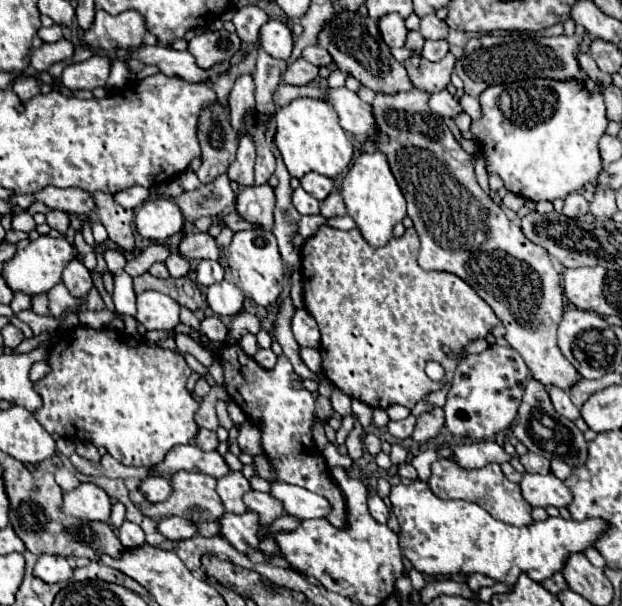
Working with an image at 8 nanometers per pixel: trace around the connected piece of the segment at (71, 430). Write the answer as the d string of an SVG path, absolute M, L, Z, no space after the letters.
M77 325L73 327L65 337L57 339L51 349L49 349L49 357L47 357L47 365L51 367L49 375L45 375L41 381L35 383L35 391L41 395L43 399L43 407L37 409L33 413L33 417L49 431L49 433L59 433L61 437L67 437L67 439L79 439L79 441L93 441L95 447L105 447L109 451L109 455L113 459L117 459L119 463L123 465L131 465L131 467L151 467L151 465L157 465L163 461L163 457L167 455L169 449L173 449L175 445L181 445L181 443L191 443L193 437L197 435L197 423L195 423L195 411L199 409L199 403L193 399L193 395L187 391L185 383L187 383L187 377L193 373L189 369L189 365L185 363L185 357L177 351L171 351L171 349L151 349L149 345L145 343L139 343L137 339L133 337L127 337L115 329L91 329L91 327L83 327L83 325Z

